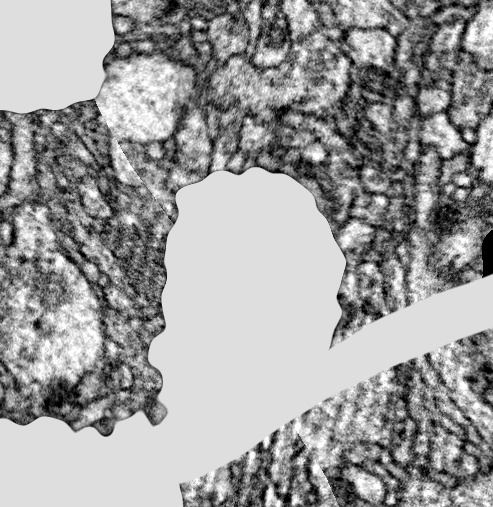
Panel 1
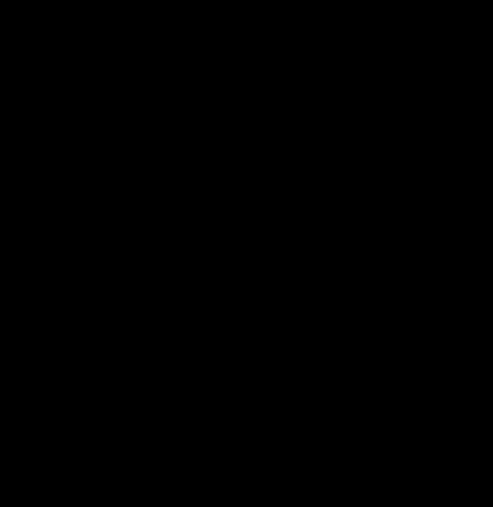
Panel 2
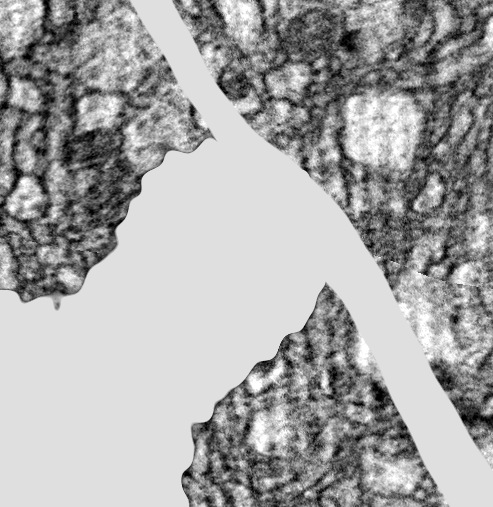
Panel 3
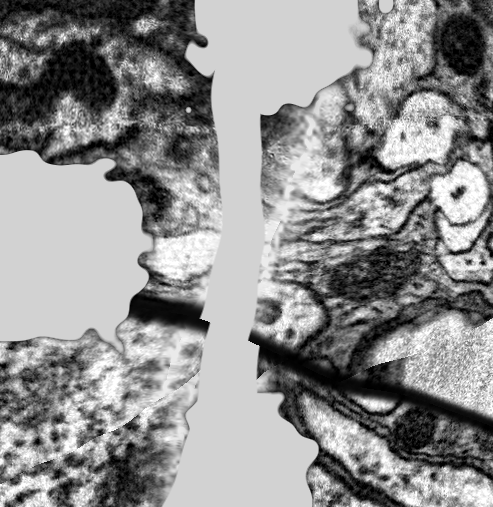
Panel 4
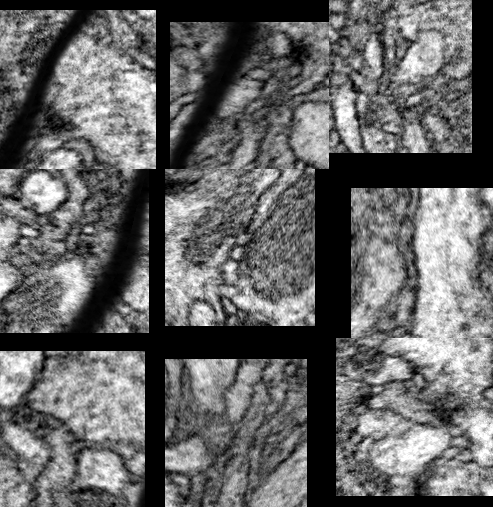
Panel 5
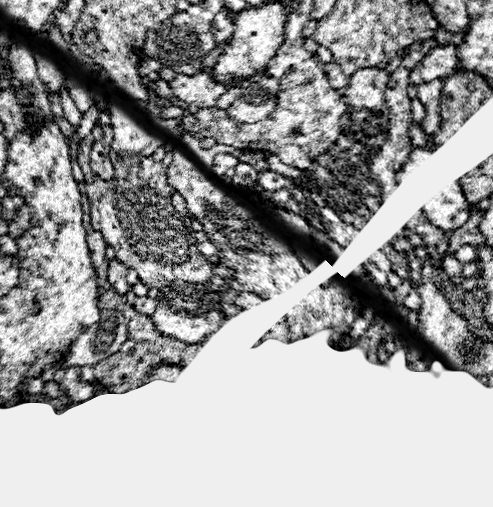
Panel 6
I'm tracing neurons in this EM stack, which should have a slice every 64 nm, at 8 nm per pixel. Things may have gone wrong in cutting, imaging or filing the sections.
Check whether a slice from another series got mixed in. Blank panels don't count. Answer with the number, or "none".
4

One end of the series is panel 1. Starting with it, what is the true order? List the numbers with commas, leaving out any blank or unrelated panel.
1, 3, 6, 5

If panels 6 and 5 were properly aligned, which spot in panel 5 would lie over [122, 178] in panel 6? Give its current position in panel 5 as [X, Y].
[361, 202]

